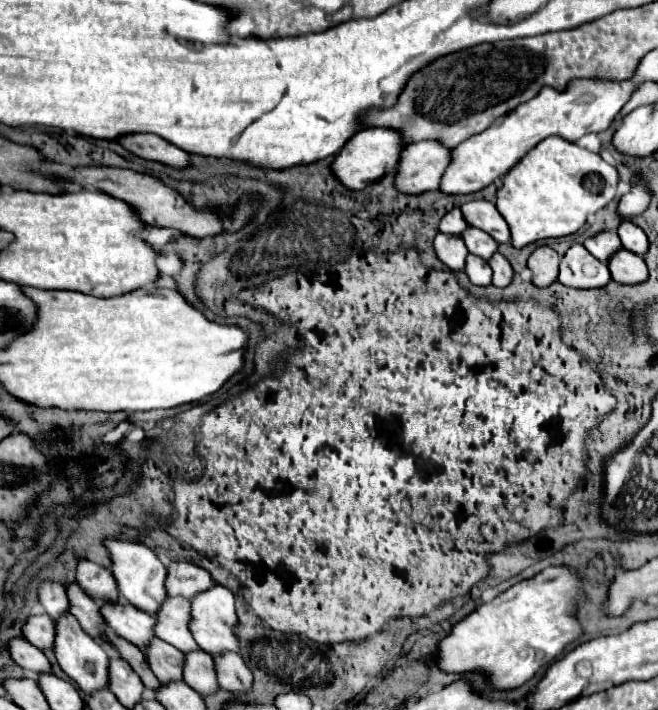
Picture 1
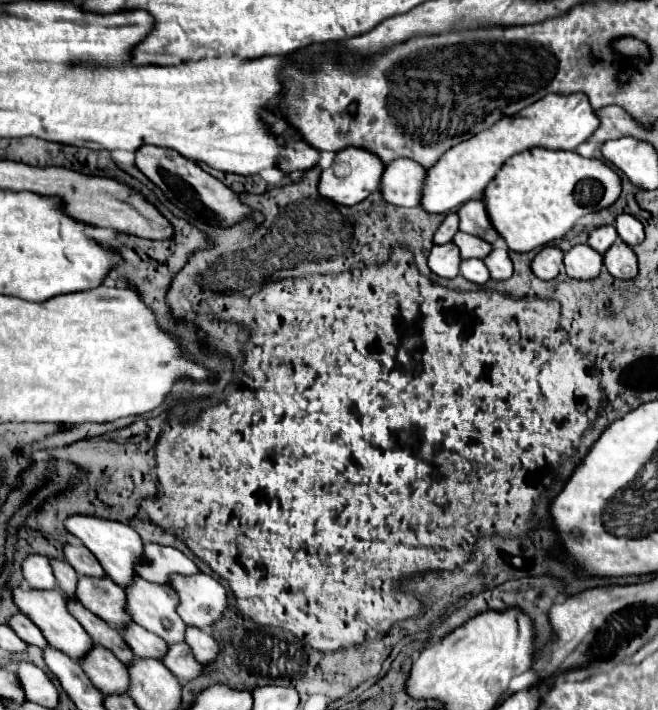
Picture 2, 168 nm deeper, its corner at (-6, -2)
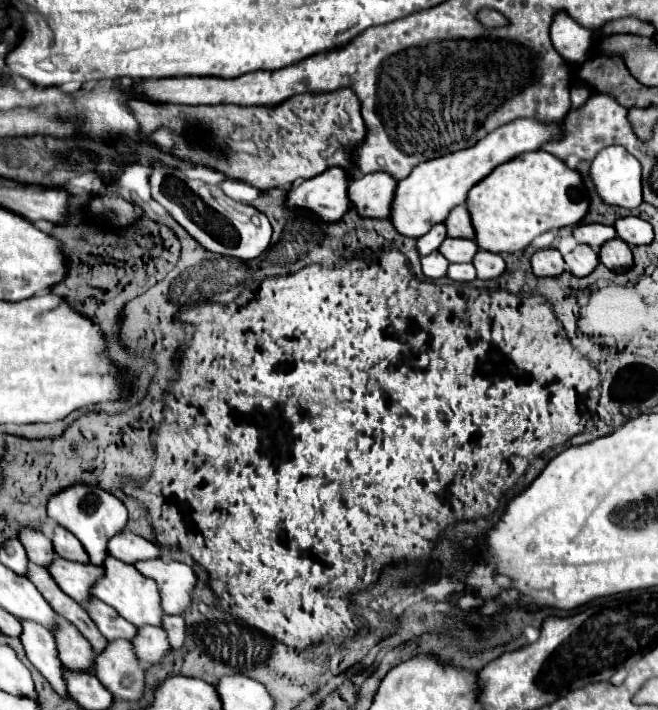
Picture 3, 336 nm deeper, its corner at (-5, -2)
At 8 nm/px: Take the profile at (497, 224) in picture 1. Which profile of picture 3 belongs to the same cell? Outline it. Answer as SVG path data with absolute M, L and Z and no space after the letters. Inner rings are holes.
M464 205L454 207L448 217L444 219L446 225L446 237L460 237L460 239L474 239L474 231L472 231L472 221L468 219L468 211Z

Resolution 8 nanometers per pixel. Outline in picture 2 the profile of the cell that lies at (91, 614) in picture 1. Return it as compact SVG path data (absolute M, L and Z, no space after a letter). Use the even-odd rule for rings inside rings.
M51 561L53 573L57 575L57 583L59 589L63 591L65 599L77 599L75 589L77 589L77 573L73 571L73 567L69 567L69 563L65 561Z

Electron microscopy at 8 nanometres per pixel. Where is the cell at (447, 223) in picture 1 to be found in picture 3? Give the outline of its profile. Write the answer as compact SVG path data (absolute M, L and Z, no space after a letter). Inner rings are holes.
M440 223L440 225L432 227L426 235L422 235L422 237L418 237L418 239L416 239L416 251L418 251L418 255L420 255L420 257L424 257L424 255L428 255L428 253L436 251L444 239L446 239L444 223Z

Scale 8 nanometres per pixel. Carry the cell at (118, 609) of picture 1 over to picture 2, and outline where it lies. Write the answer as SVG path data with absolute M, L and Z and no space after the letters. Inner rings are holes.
M79 577L77 599L83 607L87 607L91 613L101 617L115 629L123 629L133 621L125 609L127 605L125 591L117 587L109 577L105 579Z

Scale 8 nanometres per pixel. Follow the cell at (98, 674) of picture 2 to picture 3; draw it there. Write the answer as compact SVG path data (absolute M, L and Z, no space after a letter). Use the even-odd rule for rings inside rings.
M62 619L62 623L54 625L52 635L56 639L58 659L64 667L70 671L88 671L92 667L92 647L88 647L88 641L78 633L78 629Z

